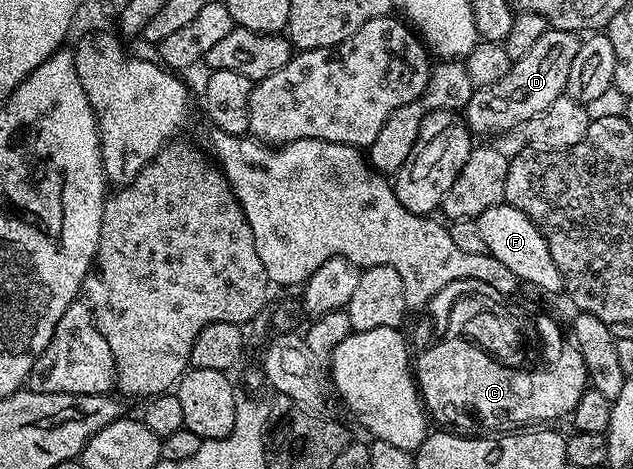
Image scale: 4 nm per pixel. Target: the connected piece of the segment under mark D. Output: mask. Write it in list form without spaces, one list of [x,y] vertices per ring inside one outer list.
[[[550,28],[539,36],[539,41],[527,52],[527,56],[516,59],[512,68],[496,84],[474,89],[470,102],[463,109],[463,117],[474,135],[505,134],[508,130],[524,127],[543,108],[548,108],[554,100],[565,93],[567,76],[571,64],[583,41],[582,35],[575,30],[554,30]]]

